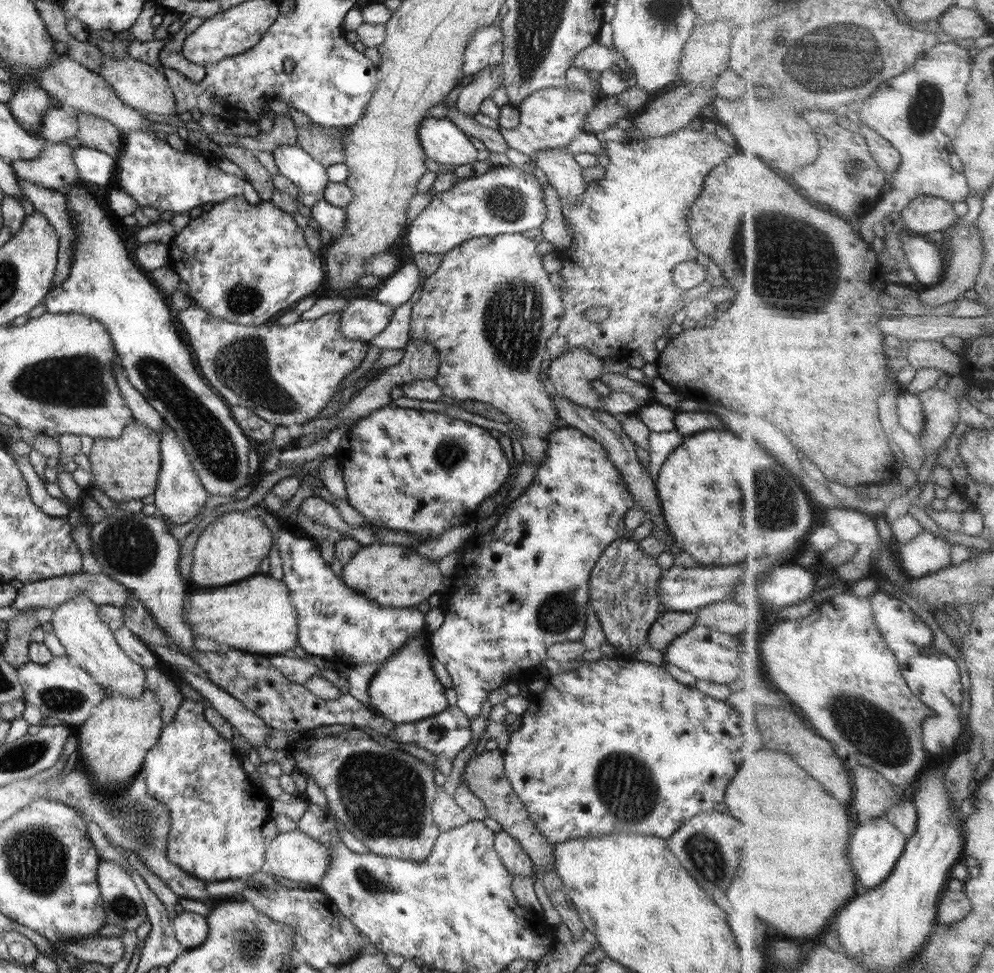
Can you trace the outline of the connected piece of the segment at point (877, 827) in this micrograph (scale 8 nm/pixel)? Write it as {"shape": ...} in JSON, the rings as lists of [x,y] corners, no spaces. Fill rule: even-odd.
{"shape":[[[887,814],[871,818],[869,822],[858,826],[854,835],[854,842],[850,847],[850,854],[864,890],[878,888],[880,884],[890,880],[890,876],[896,872],[898,862],[902,860],[902,856],[906,852],[908,843],[907,834],[902,832],[902,829],[895,825]]]}

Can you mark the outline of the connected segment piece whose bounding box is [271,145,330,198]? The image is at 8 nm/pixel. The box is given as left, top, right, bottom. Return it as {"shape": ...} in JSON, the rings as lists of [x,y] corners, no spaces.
{"shape":[[[280,145],[271,150],[279,173],[300,190],[301,196],[316,194],[322,198],[328,186],[326,167],[312,158],[300,145]]]}

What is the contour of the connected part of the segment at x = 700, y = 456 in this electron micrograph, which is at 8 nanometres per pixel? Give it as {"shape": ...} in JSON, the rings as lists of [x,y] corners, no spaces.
{"shape":[[[726,429],[686,436],[682,445],[666,458],[654,481],[668,529],[674,534],[677,546],[688,552],[699,566],[721,567],[748,559],[792,558],[796,544],[812,530],[816,520],[808,490],[802,488],[799,477],[788,472],[758,440],[742,440]]]}

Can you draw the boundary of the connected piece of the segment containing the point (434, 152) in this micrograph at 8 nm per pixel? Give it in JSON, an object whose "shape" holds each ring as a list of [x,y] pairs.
{"shape":[[[425,118],[419,124],[418,134],[427,157],[439,164],[459,166],[478,160],[480,152],[470,137],[448,118]]]}

